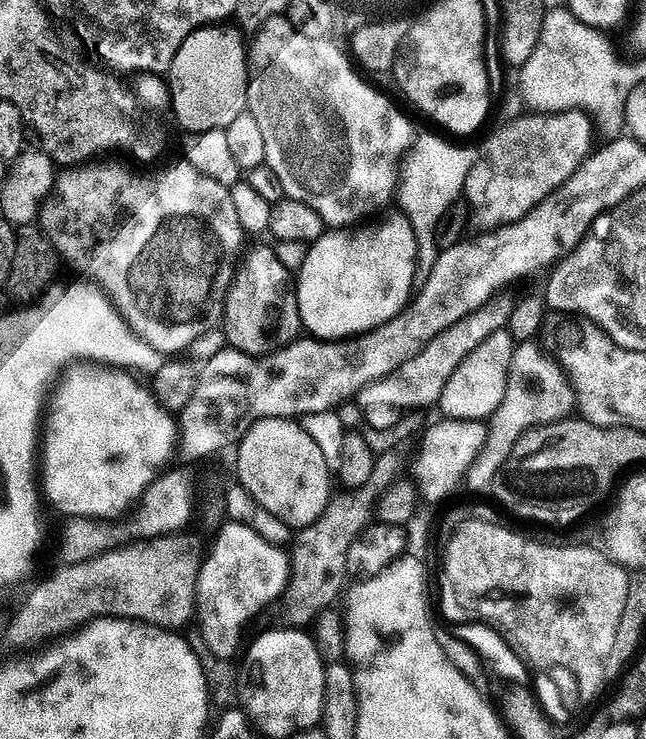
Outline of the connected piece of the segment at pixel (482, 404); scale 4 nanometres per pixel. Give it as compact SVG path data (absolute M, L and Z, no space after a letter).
M501 326L492 332L462 362L458 362L458 370L450 374L446 386L442 386L442 394L438 401L443 415L449 420L483 420L487 421L489 416L498 410L502 398L506 394L506 382L510 370L510 358L514 341L507 327Z

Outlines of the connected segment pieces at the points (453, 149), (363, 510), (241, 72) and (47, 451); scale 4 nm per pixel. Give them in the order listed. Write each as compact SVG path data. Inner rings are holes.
M424 132L421 136L419 133L398 165L394 200L410 226L414 226L417 268L414 270L412 287L416 290L430 278L430 270L434 266L438 251L438 229L453 205L461 199L466 174L470 174L470 166L474 166L478 155L475 147L467 148L464 145L467 143L464 142L451 144L450 141L443 140L448 138L440 136L435 136L432 132Z
M395 451L379 453L366 482L362 482L357 488L340 490L340 493L337 491L329 495L328 505L322 510L322 514L318 514L314 522L293 535L288 552L288 581L278 599L268 605L259 617L261 629L307 629L323 608L331 608L341 599L350 576L346 566L350 542L354 542L354 538L358 538L360 531L367 528L373 519L376 502L382 490L386 490L386 486L390 486L390 482L394 482L401 475L400 460L396 455Z
M202 27L187 36L166 73L170 112L176 115L184 132L224 129L238 118L238 114L246 111L248 61L245 41L240 41L241 37L235 31L212 31L216 30Z
M73 362L59 373L54 387L46 400L46 407L42 412L42 431L38 436L38 488L43 499L52 508L61 512L61 517L95 516L97 518L116 518L127 513L132 505L139 500L141 494L152 485L153 480L165 471L167 462L174 456L174 449L178 444L178 424L173 413L165 411L154 399L151 391L144 388L132 378L133 373L121 370L115 366L105 366L99 362Z

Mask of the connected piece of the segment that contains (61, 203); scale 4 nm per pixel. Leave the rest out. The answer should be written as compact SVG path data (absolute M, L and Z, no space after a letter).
M176 158L173 164L165 168L156 168L153 172L131 172L124 164L96 164L100 162L85 162L68 166L57 175L54 183L54 194L40 205L38 228L45 239L52 243L52 251L61 261L64 260L77 272L77 277L91 282L115 309L116 315L123 320L125 326L137 337L154 350L162 354L180 354L187 350L198 338L198 334L206 334L217 327L224 318L224 303L228 288L232 285L232 277L236 275L238 261L245 247L246 233L238 222L238 213L234 211L234 202L230 199L230 188L222 186L222 182L214 182L214 178L206 178L206 174L194 170L190 162Z

